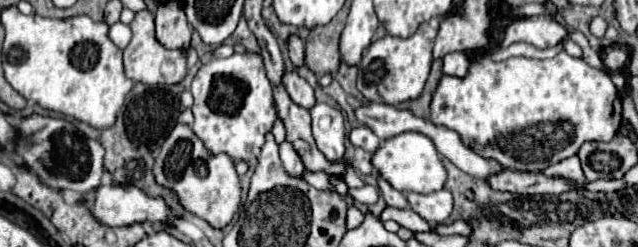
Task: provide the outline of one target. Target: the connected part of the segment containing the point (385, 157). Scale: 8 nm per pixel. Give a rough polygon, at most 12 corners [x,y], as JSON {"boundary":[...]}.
{"boundary":[[401,133],[373,153],[397,191],[443,189],[447,169],[435,143]]}

